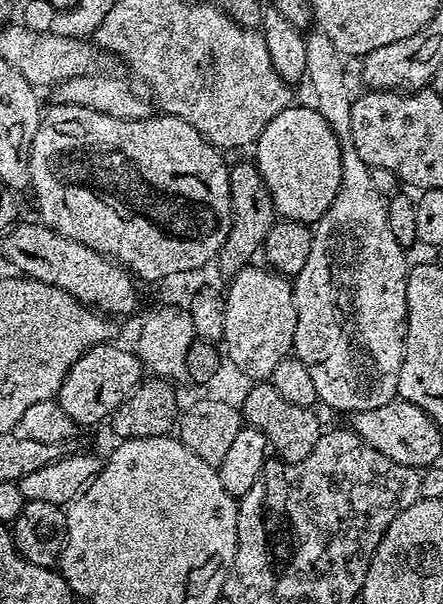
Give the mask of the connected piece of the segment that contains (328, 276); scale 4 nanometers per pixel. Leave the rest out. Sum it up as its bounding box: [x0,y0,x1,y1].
[293,31,410,415]

